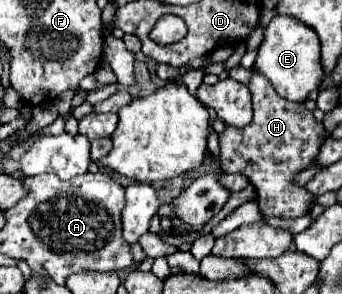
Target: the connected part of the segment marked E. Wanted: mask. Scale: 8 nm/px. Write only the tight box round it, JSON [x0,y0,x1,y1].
[254,16,324,102]

